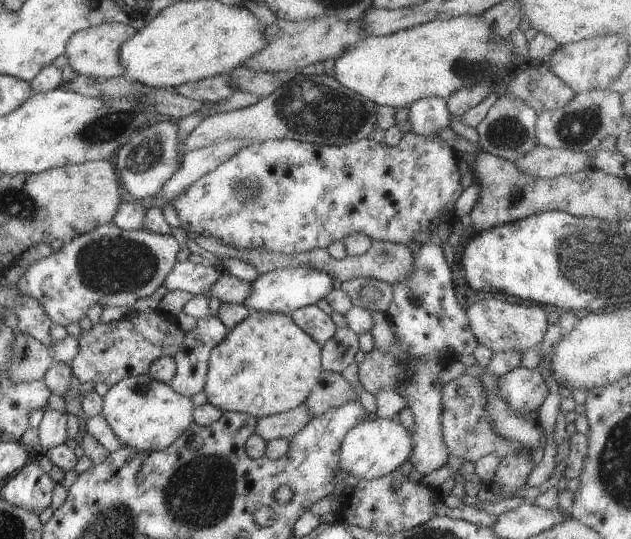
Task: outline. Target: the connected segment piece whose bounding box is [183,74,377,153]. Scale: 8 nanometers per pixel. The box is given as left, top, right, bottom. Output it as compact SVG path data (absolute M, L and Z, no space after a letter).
M299 75L296 79L286 81L280 88L268 96L259 98L258 102L241 109L224 111L208 115L198 122L198 126L184 138L183 152L193 151L208 145L215 145L228 139L238 139L243 143L263 143L269 140L292 139L317 145L342 146L366 139L376 128L376 105L359 94L340 86L333 77Z

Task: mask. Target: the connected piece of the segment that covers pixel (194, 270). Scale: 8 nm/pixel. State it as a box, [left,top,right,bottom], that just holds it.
[161,260,221,296]

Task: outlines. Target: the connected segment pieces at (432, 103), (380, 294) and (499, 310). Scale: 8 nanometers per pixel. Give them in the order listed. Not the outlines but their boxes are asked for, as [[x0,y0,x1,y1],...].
[[407,96,448,136],[340,277,392,313],[466,296,549,352]]

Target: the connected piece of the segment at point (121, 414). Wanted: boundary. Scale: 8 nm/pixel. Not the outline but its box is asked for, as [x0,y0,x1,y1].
[102,374,193,453]

